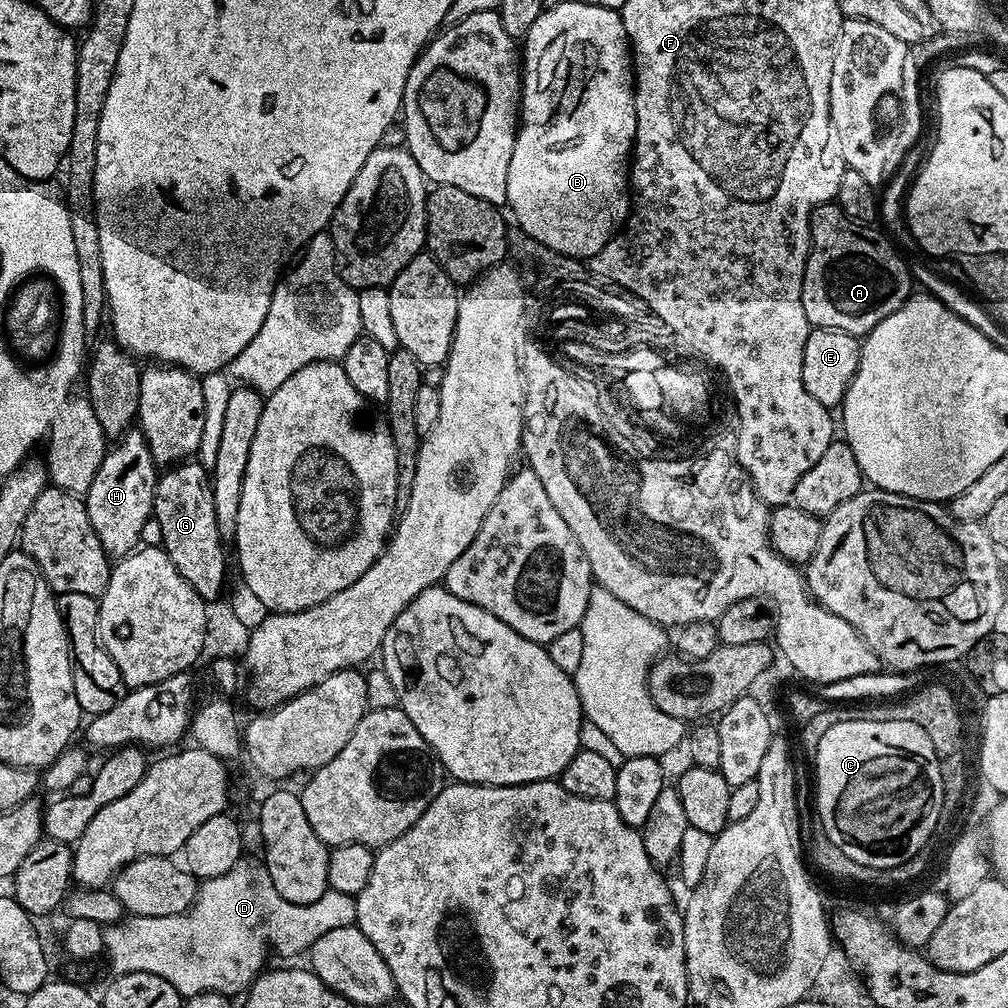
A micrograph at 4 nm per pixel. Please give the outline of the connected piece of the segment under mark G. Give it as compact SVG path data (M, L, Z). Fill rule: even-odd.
M181 462L161 471L156 481L152 514L155 523L160 523L159 543L170 562L174 562L178 574L194 586L205 602L218 599L228 576L230 558L224 554L226 542L218 530L218 514L214 514L210 472L199 462Z

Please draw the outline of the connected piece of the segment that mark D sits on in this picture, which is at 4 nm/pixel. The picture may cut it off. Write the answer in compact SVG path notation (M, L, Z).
M241 858L226 874L218 878L203 881L196 889L196 900L188 911L170 918L146 918L129 915L119 923L104 928L103 955L108 956L108 964L116 976L125 976L135 972L158 974L178 990L185 998L197 996L203 992L220 992L229 998L239 997L252 987L252 981L265 967L268 947L272 947L280 956L296 956L307 953L322 934L330 930L350 928L356 922L356 897L331 890L322 894L320 903L291 904L278 894L270 878L267 867L259 859Z

